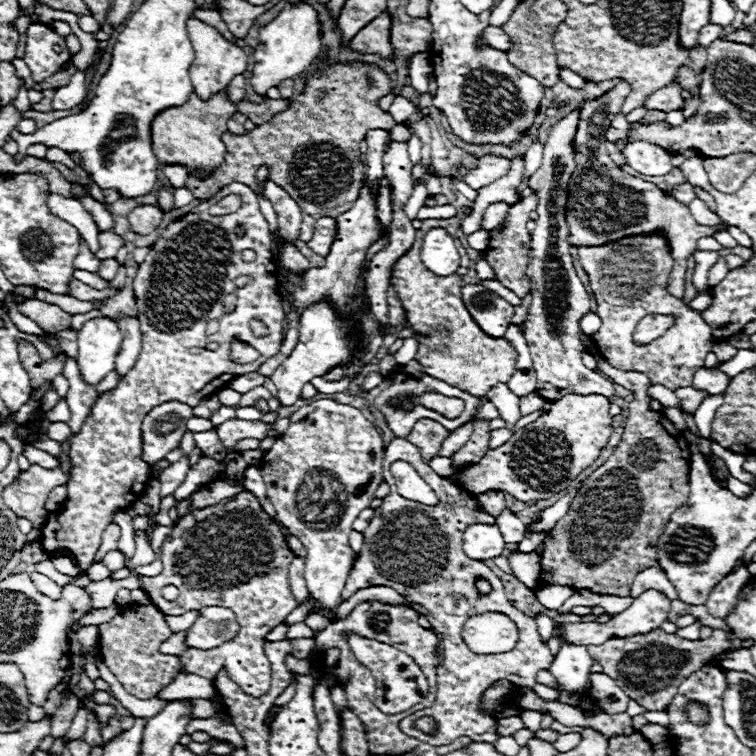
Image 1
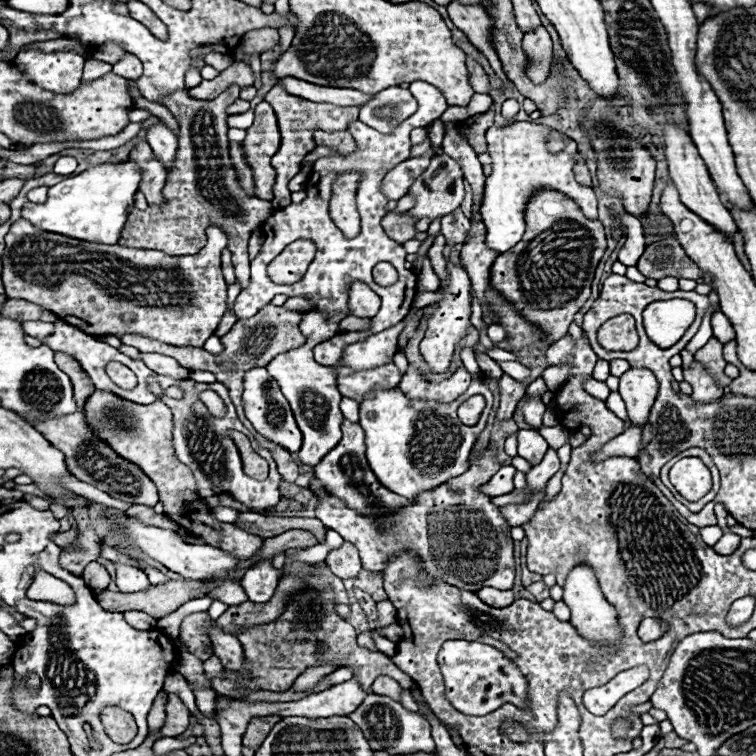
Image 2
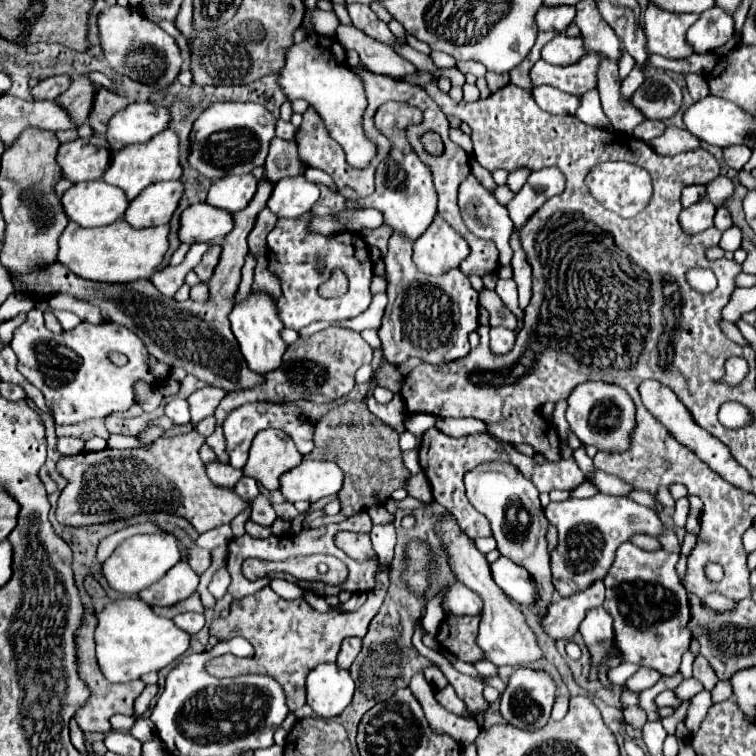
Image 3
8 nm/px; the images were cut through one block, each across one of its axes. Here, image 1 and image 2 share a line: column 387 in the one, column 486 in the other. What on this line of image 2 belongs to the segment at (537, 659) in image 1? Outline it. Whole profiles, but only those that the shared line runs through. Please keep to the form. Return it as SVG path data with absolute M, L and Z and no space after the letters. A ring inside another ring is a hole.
M490 444L480 452L468 472L448 480L448 484L434 488L432 492L424 492L424 496L412 500L412 504L396 512L396 516L388 516L388 520L364 520L364 516L346 508L342 500L334 500L334 496L328 494L326 498L318 498L316 518L358 548L366 570L382 572L388 556L400 550L412 550L420 554L422 568L430 576L438 576L448 584L456 584L458 588L468 588L472 592L478 592L484 586L510 590L514 584L510 526L500 516L498 506L490 504L490 496L476 492L476 488L486 484L498 468L496 446Z

